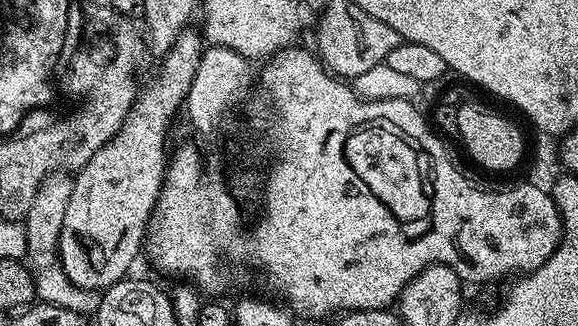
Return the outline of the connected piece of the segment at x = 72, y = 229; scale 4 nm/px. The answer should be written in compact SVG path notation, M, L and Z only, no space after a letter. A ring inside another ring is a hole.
M186 28L182 30L181 35L170 44L169 49L164 51L161 62L161 67L157 70L157 75L150 80L144 87L140 87L139 93L133 100L133 107L129 109L129 114L125 117L125 123L121 126L121 131L111 139L111 141L102 148L99 152L95 152L95 156L91 158L82 170L76 171L73 178L73 187L71 188L71 201L67 203L67 216L63 216L63 232L61 233L61 244L59 247L59 264L65 270L65 274L70 280L83 290L93 290L104 292L110 286L121 281L130 273L129 270L133 266L133 261L137 258L137 253L140 255L143 250L143 243L145 241L145 231L149 224L149 217L153 214L153 208L157 203L157 198L161 194L161 185L165 183L165 176L167 173L167 150L165 154L165 141L169 138L169 125L173 122L173 117L177 114L177 109L182 109L183 103L188 99L189 89L195 80L195 72L199 68L199 60L203 53L203 38L200 33L197 34L193 28Z

